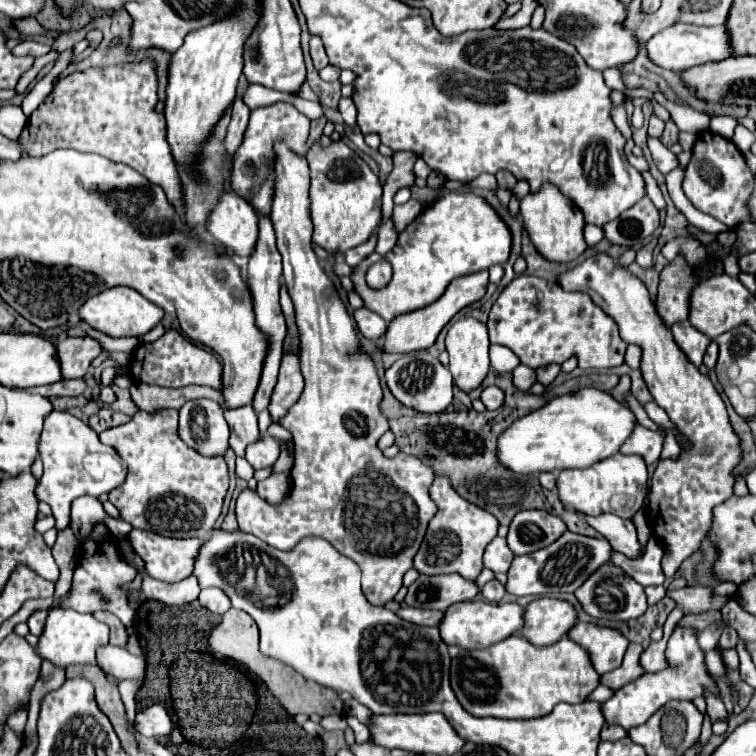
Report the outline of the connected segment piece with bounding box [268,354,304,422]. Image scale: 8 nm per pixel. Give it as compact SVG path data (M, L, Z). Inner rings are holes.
M288 354L282 358L278 384L272 392L272 402L268 406L274 422L278 422L278 418L282 418L290 410L290 406L300 398L302 388L304 388L304 380L300 374L298 358L294 354Z

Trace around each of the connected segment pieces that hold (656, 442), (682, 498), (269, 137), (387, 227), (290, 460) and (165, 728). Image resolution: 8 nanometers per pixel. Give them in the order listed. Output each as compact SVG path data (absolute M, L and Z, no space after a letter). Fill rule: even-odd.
M636 426L628 442L620 448L622 454L640 454L644 456L646 464L654 464L660 458L662 446L664 446L666 432L664 430L648 430L644 426Z
M627 248L618 258L596 252L582 264L558 274L558 284L570 292L590 294L590 298L616 320L622 340L642 348L640 372L650 394L656 404L666 410L676 428L694 444L694 448L682 452L678 460L658 462L648 494L646 520L654 538L666 550L662 572L670 578L676 574L678 566L700 548L700 542L712 524L712 508L732 496L732 468L740 460L740 446L736 446L736 434L732 434L726 406L714 384L708 376L700 374L678 348L670 328L662 324L662 316L656 312L648 288L638 276L628 272L634 256L634 248Z
M276 102L270 106L262 106L250 112L250 124L244 136L244 142L236 156L232 158L234 162L234 172L232 172L232 188L236 194L244 196L256 210L264 210L264 214L270 214L270 204L272 204L272 142L276 138L284 138L292 150L300 150L300 154L306 154L306 138L308 138L308 126L310 120L300 114L292 104L286 102Z
M388 220L386 224L382 224L382 226L378 228L378 244L376 244L374 252L386 254L388 250L394 248L396 238L398 238L398 234L396 234L396 230L394 230L394 224L392 224L392 220Z
M280 440L279 443L281 453L278 460L272 467L272 474L289 471L294 463L294 458L290 455L289 451L287 450L285 441Z
M161 704L157 705L157 712L153 709L144 709L136 712L136 730L142 736L166 736L172 732L174 722L168 710Z

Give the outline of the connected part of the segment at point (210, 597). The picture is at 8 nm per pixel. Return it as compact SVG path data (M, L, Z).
M204 588L200 592L198 602L204 608L208 608L210 612L216 612L216 614L224 614L224 612L230 610L230 600L228 600L228 596L220 588Z

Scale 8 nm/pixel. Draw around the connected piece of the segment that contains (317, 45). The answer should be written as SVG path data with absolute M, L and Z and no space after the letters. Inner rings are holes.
M312 38L310 40L310 54L312 54L312 60L314 60L314 68L316 70L322 70L328 64L328 56L324 52L324 46L322 46L320 38Z

